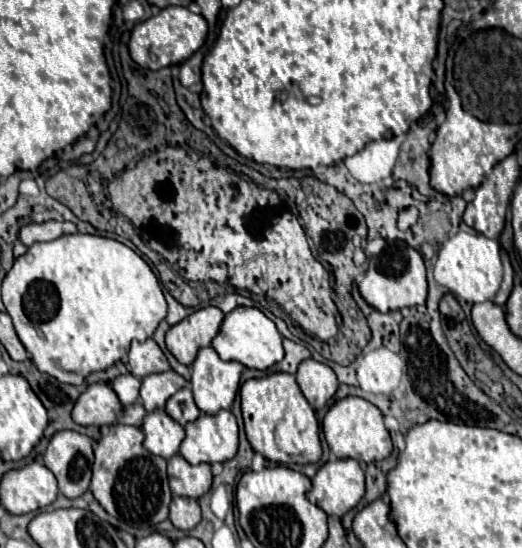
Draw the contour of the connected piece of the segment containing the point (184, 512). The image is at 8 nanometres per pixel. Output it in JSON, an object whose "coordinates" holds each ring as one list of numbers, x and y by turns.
{"coordinates":[[174,496,170,504,170,520,178,530,192,530,200,522,198,500,186,496]]}

